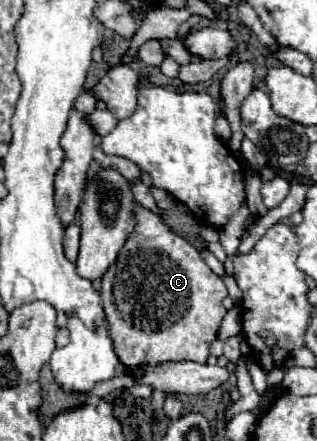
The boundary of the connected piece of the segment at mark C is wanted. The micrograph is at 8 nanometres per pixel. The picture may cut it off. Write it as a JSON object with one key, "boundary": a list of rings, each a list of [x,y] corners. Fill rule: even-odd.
{"boundary":[[[134,203],[136,227],[118,253],[116,263],[102,277],[102,303],[108,319],[108,331],[118,359],[124,365],[162,363],[162,361],[196,361],[206,363],[208,347],[216,339],[220,321],[226,313],[222,299],[228,295],[222,279],[202,261],[198,249],[180,235],[172,233],[162,219]]]}

